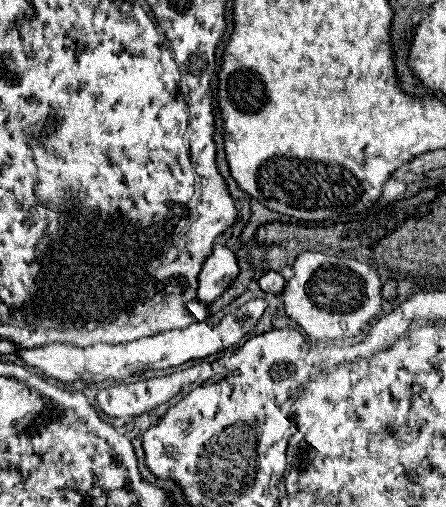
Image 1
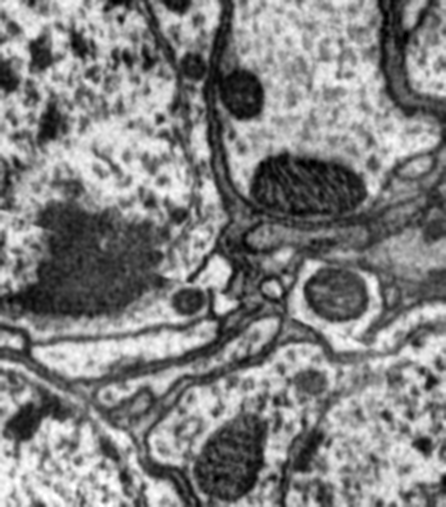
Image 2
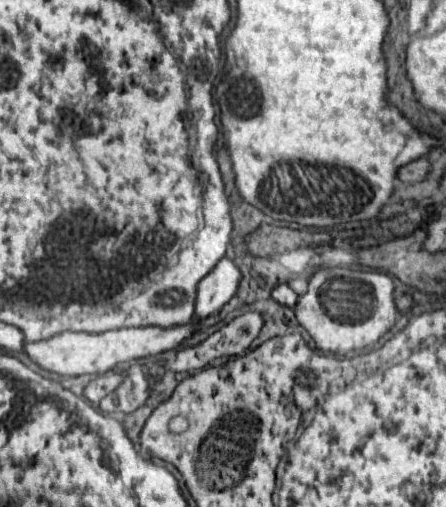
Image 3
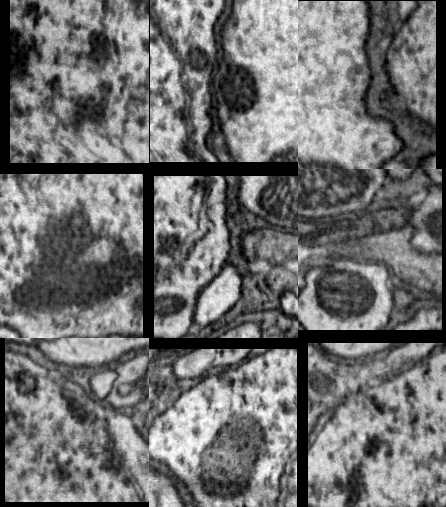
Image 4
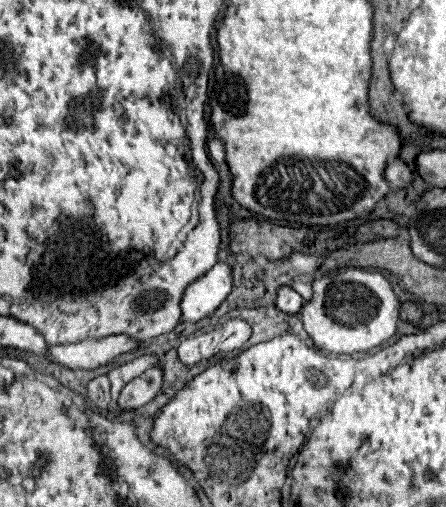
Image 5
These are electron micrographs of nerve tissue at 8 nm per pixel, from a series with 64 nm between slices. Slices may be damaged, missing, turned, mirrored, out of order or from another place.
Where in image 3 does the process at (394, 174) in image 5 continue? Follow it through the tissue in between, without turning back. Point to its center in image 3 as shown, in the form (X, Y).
(416, 172)

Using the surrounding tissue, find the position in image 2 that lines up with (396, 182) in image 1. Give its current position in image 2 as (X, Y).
(397, 186)

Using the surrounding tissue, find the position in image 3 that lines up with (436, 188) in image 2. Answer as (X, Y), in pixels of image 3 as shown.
(445, 192)

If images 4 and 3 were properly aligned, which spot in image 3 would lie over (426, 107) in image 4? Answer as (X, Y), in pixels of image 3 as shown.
(436, 107)

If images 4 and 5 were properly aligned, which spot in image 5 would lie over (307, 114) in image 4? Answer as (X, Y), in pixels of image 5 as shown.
(317, 114)

